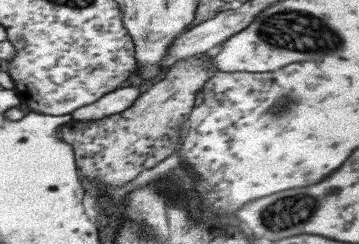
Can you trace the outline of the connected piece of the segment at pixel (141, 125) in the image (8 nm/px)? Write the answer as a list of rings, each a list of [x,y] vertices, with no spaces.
[[[221,45],[173,63],[159,83],[139,95],[129,109],[117,115],[103,117],[97,123],[79,123],[71,119],[65,127],[61,127],[61,139],[73,147],[79,175],[85,175],[97,183],[101,181],[101,185],[121,187],[123,183],[135,179],[141,171],[159,165],[173,151],[177,151],[183,143],[187,119],[195,105],[195,95],[213,75],[211,59],[215,59],[219,51]]]

